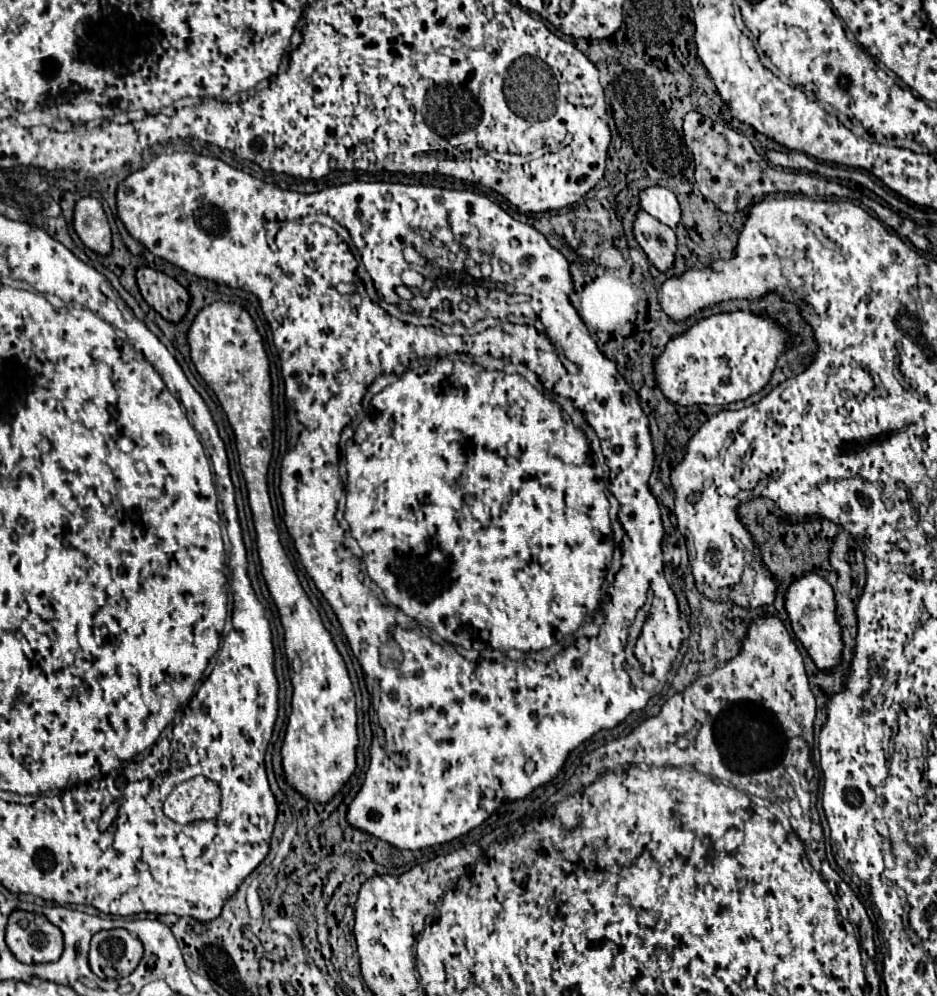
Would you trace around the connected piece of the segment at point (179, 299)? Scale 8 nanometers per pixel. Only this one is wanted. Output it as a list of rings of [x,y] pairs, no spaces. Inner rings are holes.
[[[152,268],[136,272],[142,298],[168,322],[180,322],[190,306],[190,294],[174,278]]]

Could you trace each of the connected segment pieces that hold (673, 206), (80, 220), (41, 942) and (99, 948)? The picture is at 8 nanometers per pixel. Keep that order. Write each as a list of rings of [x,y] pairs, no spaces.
[[[652,186],[640,192],[640,206],[662,224],[676,228],[680,222],[680,204],[676,196],[662,186]]]
[[[82,198],[74,210],[74,230],[86,248],[100,256],[112,252],[112,230],[102,204],[96,198]]]
[[[14,910],[8,918],[6,944],[24,964],[56,962],[62,956],[62,932],[44,914]]]
[[[102,930],[90,942],[90,968],[98,978],[120,980],[134,972],[142,952],[142,942],[128,930]]]

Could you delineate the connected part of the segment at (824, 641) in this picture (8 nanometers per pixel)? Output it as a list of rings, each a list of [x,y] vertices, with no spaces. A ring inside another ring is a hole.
[[[808,574],[804,578],[794,580],[786,594],[786,612],[790,616],[796,638],[810,654],[816,668],[822,672],[832,672],[834,668],[838,668],[842,660],[844,642],[842,642],[840,624],[836,620],[836,600],[832,586],[826,580],[822,580],[818,574]]]

